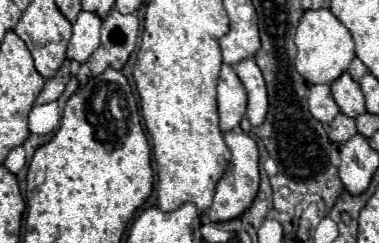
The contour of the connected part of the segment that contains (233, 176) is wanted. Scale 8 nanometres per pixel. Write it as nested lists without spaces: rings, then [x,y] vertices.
[[[230,129],[228,133],[224,133],[224,141],[226,141],[228,149],[232,151],[232,157],[230,157],[230,163],[228,163],[224,175],[216,183],[214,201],[212,201],[210,209],[206,211],[210,221],[226,221],[226,219],[238,217],[242,211],[246,211],[250,207],[250,203],[252,203],[252,199],[258,191],[258,185],[260,185],[258,145],[256,145],[256,141],[248,133],[244,133],[242,129]]]

